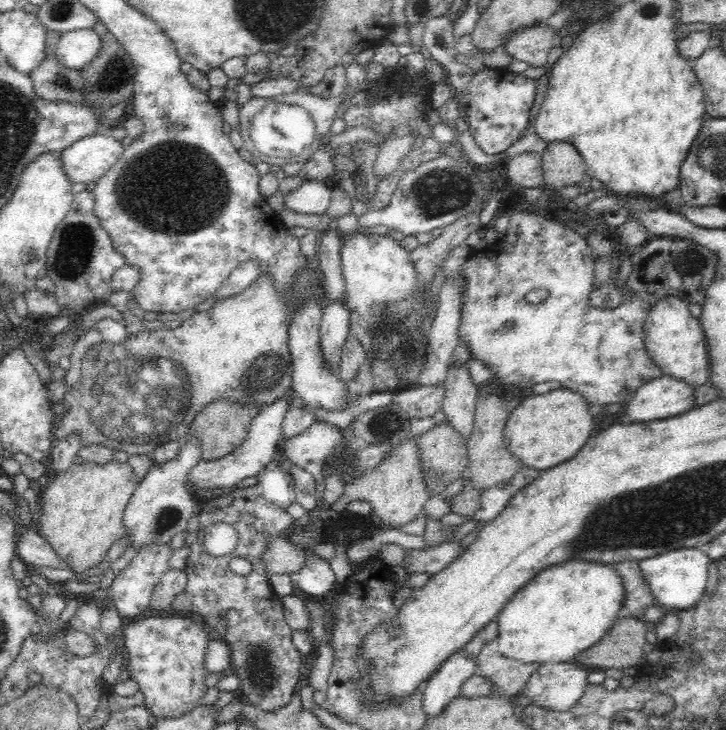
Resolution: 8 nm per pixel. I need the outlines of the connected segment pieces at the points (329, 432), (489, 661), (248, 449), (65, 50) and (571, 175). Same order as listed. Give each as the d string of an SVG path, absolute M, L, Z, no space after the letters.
M316 419L308 428L306 428L306 430L304 430L304 432L300 432L300 434L296 434L292 438L289 438L286 443L286 459L288 459L292 465L296 465L300 467L300 469L310 473L315 480L315 506L318 506L321 512L328 512L328 510L331 509L331 504L327 503L324 499L326 487L324 467L326 460L328 456L332 454L332 451L336 450L338 443L344 438L345 431L346 430L338 428L331 422L324 422Z
M497 636L482 647L476 659L477 674L497 686L491 695L504 698L520 694L532 673L541 665L539 662L511 662L499 651Z
M292 390L290 394L284 392L284 396L276 398L274 402L266 404L261 407L256 418L254 418L246 440L238 446L232 453L220 459L204 461L201 460L199 464L190 470L190 490L193 492L194 488L219 488L224 491L229 491L237 488L237 483L247 477L256 477L272 460L274 452L277 450L278 440L283 436L282 423L286 416L287 410L292 407L291 403L294 400Z
M88 28L63 33L55 54L64 66L81 70L100 50L99 35L93 28Z
M549 142L542 151L544 190L578 184L586 174L582 155L569 142Z

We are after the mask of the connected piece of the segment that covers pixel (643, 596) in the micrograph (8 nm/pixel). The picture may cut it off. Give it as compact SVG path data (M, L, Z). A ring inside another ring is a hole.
M624 560L613 565L613 569L619 574L624 583L624 600L619 610L620 618L644 618L648 608L654 606L652 591L646 583L639 565L640 560Z

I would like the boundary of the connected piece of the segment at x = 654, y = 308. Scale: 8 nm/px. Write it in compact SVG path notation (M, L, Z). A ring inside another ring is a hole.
M665 296L660 298L651 306L649 317L644 323L644 342L646 350L650 355L651 360L661 368L663 374L679 378L692 386L702 386L709 383L710 380L710 365L707 342L700 319L694 317L688 309L688 302L684 302L682 297Z

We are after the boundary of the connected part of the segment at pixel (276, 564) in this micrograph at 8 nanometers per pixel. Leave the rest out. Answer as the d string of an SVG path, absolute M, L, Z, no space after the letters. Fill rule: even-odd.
M285 536L272 537L261 559L267 572L288 576L298 572L304 565L307 554L288 542Z

